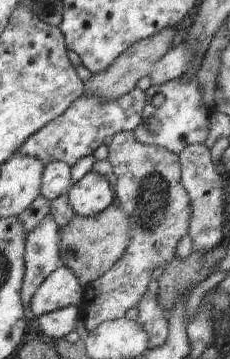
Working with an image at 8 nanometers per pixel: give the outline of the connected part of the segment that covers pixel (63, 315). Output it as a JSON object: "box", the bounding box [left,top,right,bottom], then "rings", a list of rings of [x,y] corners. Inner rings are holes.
{"box":[38,306,81,340],"rings":[[[68,306],[55,312],[41,315],[38,325],[42,338],[59,340],[70,332],[81,330],[81,312],[76,306]]]}

